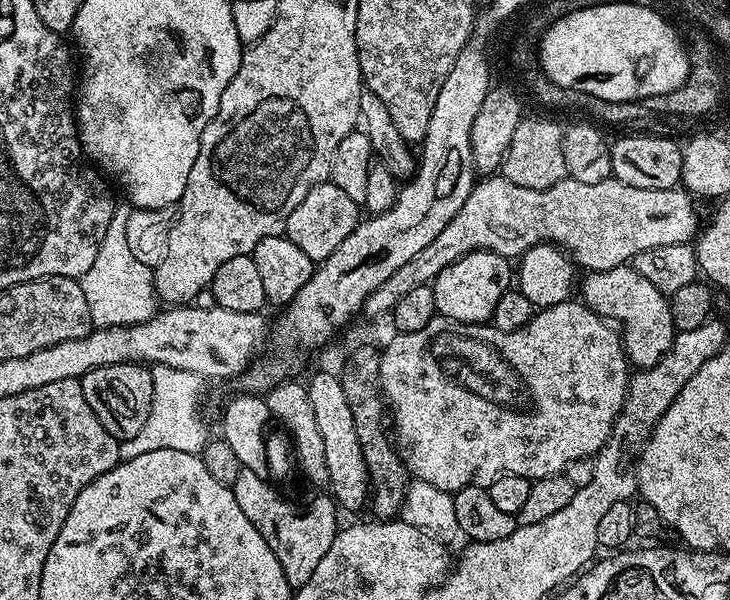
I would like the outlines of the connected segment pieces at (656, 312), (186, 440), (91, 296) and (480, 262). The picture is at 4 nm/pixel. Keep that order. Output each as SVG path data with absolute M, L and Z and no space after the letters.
M619 264L610 270L588 272L585 277L585 280L581 279L578 284L582 303L605 320L617 325L624 324L622 339L629 365L642 369L657 364L666 354L666 350L670 350L672 340L677 334L672 321L669 297L660 292L658 286L652 285L647 278L642 278L642 274L638 274L638 270L628 264Z
M165 364L155 365L151 373L154 398L150 418L146 418L146 426L142 426L134 438L120 441L120 459L138 458L138 454L150 454L150 450L186 450L186 454L199 454L210 439L208 428L200 417L205 381L198 374L190 374L190 370L174 370Z
M117 203L110 218L110 226L106 226L106 234L102 237L102 246L98 246L94 266L90 266L90 270L86 270L86 274L79 277L82 294L86 294L86 306L90 306L90 318L96 328L141 324L155 316L158 311L153 269L138 262L138 258L134 258L126 243L126 218L130 218L132 210L131 203Z
M471 252L458 258L458 262L446 266L446 270L442 270L442 274L438 274L438 278L430 285L437 313L443 319L456 320L460 324L488 324L494 314L494 306L498 306L498 298L502 298L502 294L513 287L514 268L508 264L511 263L507 256L499 256L493 252Z

